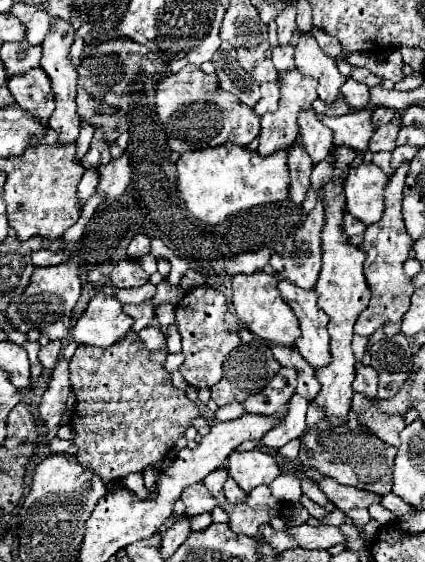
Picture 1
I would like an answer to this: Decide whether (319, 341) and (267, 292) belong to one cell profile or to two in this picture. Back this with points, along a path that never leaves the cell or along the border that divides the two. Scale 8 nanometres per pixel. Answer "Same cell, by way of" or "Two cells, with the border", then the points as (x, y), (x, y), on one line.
Two cells, with the border (282, 279), (278, 289), (300, 322), (301, 337), (295, 340), (294, 347)

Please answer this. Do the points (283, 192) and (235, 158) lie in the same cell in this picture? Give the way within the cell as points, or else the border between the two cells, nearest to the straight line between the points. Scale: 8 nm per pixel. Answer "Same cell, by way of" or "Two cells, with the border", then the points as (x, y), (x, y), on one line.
Same cell, by way of (260, 174)

